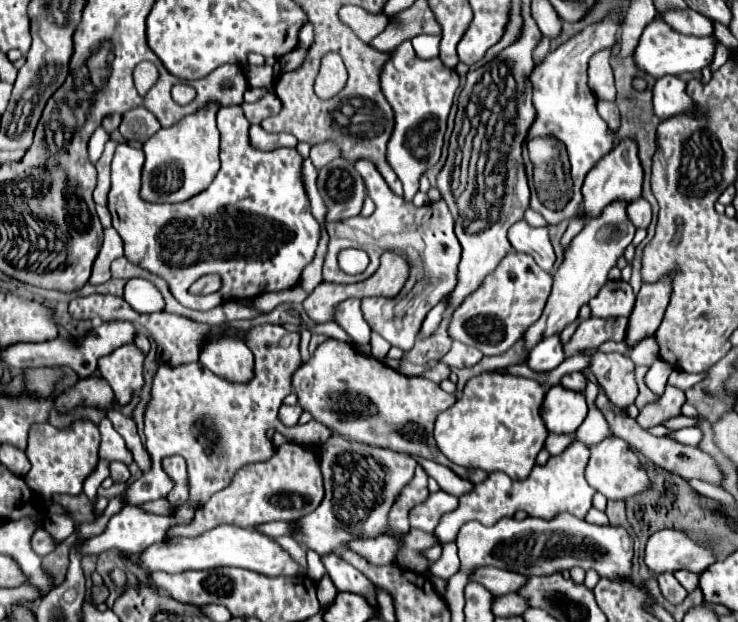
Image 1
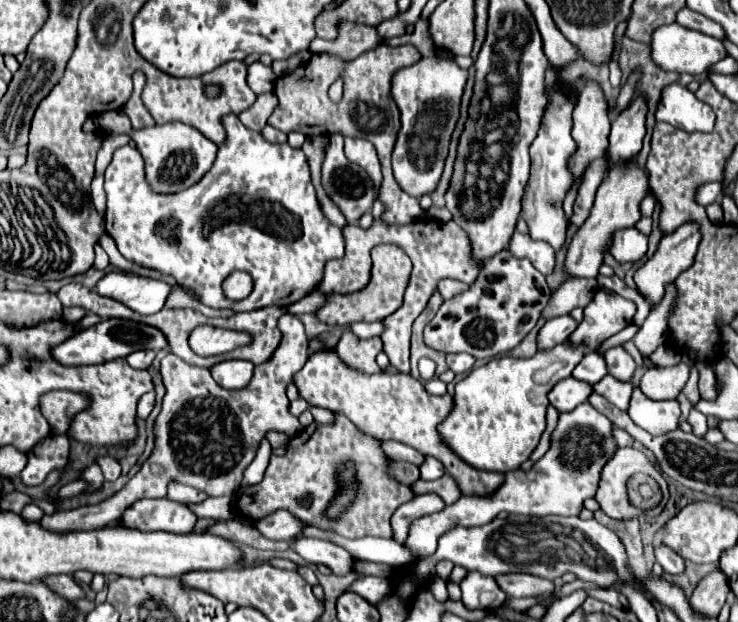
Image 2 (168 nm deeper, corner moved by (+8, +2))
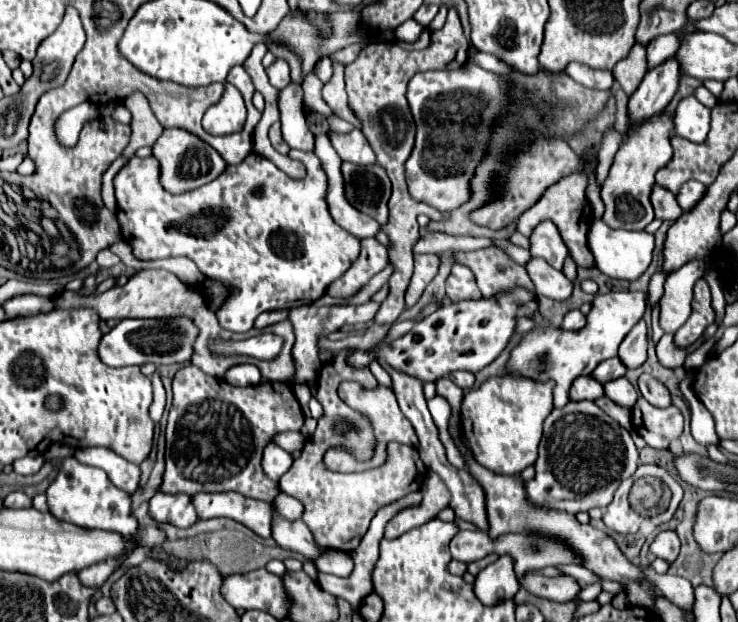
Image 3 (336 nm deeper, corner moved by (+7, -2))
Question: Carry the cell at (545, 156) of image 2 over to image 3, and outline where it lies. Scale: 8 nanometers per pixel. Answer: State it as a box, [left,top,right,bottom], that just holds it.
[530,222,568,270]

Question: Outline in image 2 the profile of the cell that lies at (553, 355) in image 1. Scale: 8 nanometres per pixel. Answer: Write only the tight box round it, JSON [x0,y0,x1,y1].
[537,316,577,350]

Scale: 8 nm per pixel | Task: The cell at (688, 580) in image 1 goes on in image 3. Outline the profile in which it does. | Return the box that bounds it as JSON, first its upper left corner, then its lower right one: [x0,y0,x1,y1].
[650,530,680,564]

